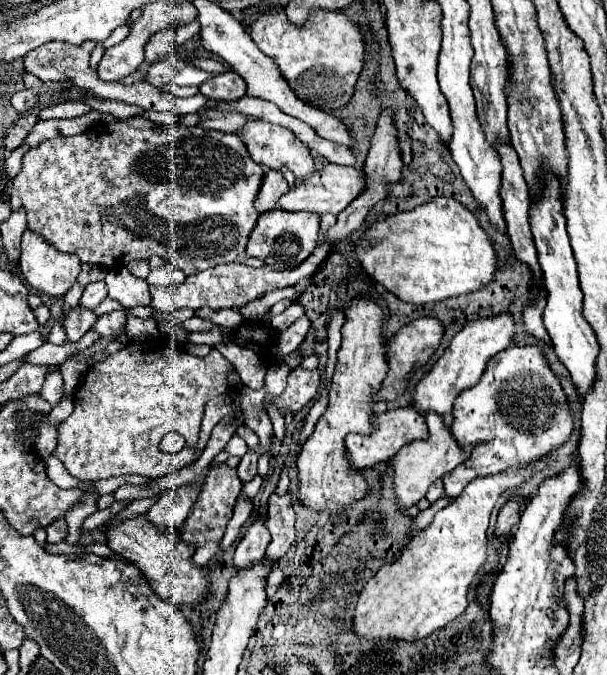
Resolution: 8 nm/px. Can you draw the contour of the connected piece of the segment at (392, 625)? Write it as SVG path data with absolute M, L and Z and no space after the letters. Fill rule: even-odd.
M529 465L517 471L509 469L493 477L471 481L455 501L411 537L399 557L379 567L379 571L367 579L355 607L353 633L363 641L403 639L415 643L427 639L461 615L467 607L467 589L485 563L485 531L497 497L507 489L519 487L537 469L543 469L543 465Z

